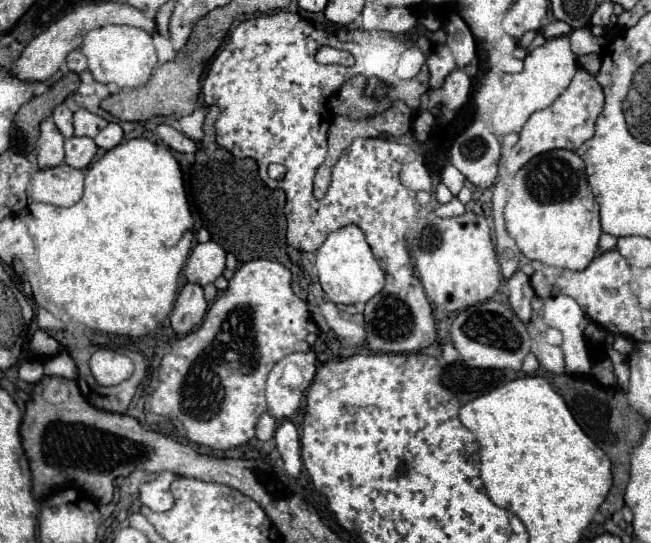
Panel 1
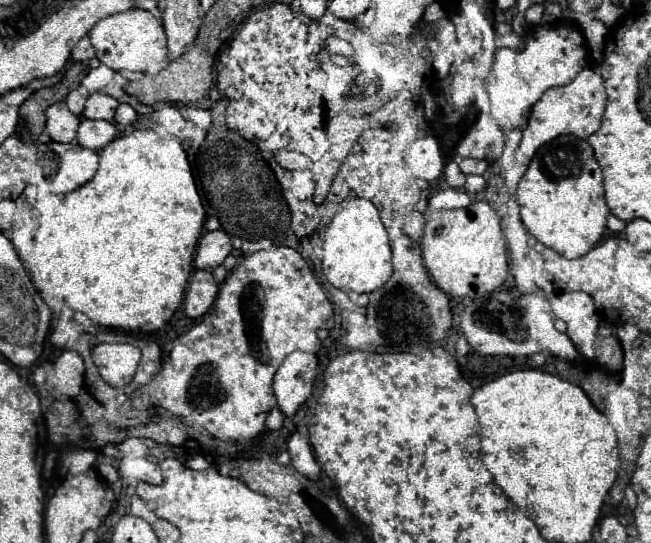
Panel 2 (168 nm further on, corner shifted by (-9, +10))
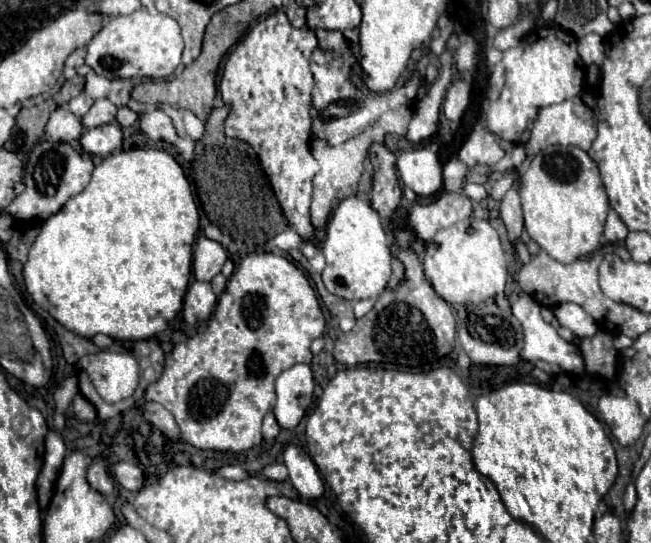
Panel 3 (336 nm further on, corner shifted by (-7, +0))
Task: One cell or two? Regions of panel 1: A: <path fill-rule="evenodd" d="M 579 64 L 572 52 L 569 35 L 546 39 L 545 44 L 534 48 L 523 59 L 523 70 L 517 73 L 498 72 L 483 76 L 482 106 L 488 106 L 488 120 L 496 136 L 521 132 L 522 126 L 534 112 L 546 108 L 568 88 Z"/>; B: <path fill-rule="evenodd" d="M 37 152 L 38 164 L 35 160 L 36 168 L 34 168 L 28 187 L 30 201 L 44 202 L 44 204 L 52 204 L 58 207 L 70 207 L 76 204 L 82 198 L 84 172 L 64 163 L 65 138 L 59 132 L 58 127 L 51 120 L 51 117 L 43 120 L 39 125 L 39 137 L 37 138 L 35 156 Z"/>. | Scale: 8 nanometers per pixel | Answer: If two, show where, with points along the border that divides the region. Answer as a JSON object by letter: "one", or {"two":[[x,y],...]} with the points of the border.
{"A":"one","B":{"two":[[63,163],[55,164],[52,167],[36,168]]}}

